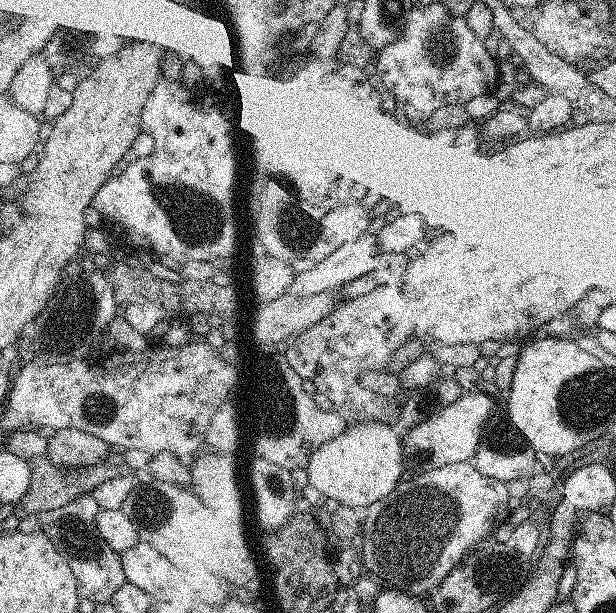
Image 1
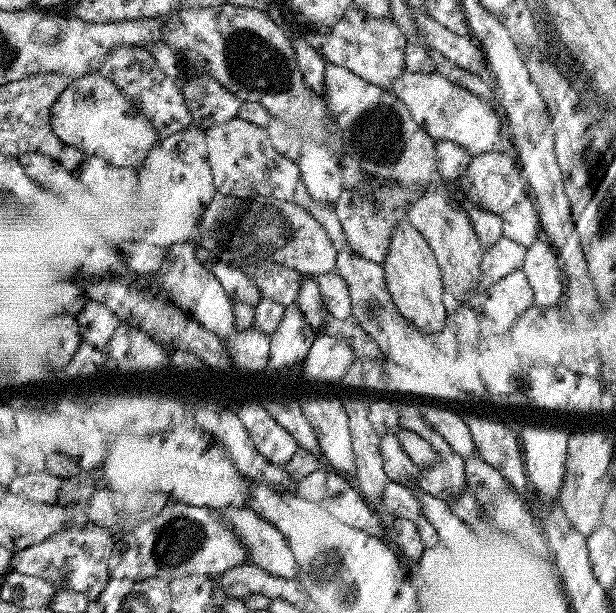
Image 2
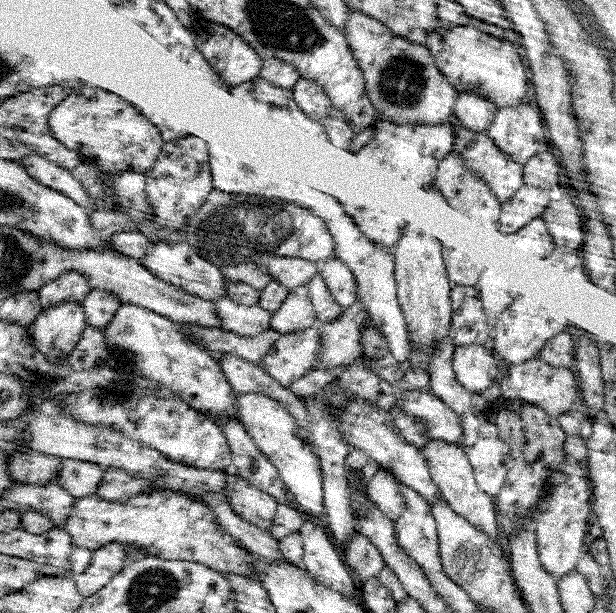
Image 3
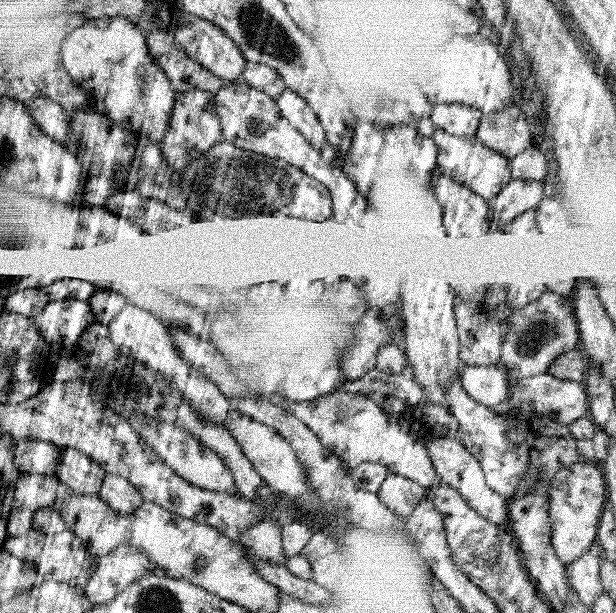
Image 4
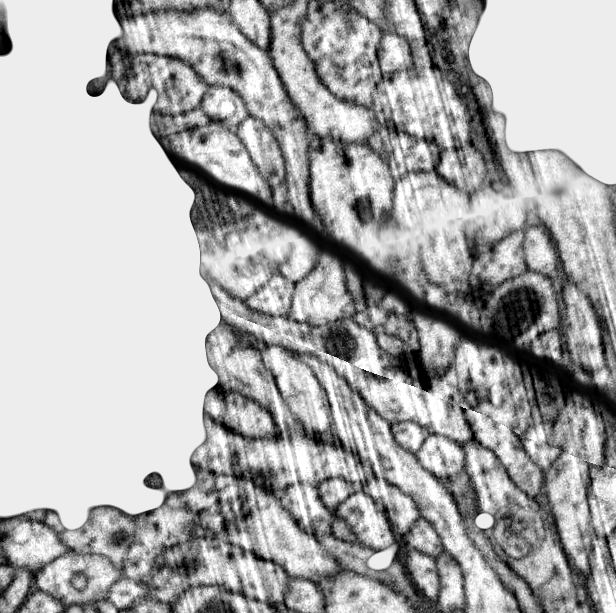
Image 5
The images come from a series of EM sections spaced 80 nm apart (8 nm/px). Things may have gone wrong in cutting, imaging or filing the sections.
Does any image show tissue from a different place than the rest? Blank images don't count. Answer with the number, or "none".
1

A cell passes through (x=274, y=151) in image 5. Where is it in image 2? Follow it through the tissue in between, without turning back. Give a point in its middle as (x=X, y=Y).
(x=288, y=141)

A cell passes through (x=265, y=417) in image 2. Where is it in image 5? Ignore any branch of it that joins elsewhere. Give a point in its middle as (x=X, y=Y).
(x=303, y=501)

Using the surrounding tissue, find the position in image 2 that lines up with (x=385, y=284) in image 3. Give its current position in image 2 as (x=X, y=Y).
(x=378, y=297)

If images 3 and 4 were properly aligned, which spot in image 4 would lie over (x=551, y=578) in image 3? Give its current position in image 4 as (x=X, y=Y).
(x=563, y=568)

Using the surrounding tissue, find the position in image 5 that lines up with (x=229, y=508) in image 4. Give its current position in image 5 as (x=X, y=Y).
(x=270, y=457)

